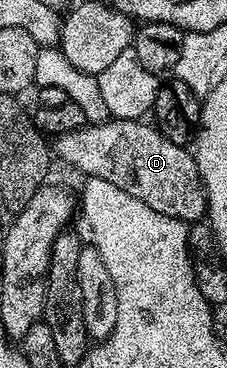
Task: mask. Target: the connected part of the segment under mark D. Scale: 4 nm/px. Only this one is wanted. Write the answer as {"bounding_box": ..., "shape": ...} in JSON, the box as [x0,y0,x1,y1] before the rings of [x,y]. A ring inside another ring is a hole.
{"bounding_box":[54,118,207,224],"shape":[[[115,118],[100,123],[88,122],[83,128],[59,133],[54,140],[54,152],[55,155],[57,152],[62,161],[80,170],[82,175],[114,184],[126,194],[162,214],[165,219],[177,219],[184,224],[193,224],[207,215],[207,200],[203,194],[203,184],[200,183],[195,155],[185,145],[170,142],[151,123],[143,124],[140,120]]]}

